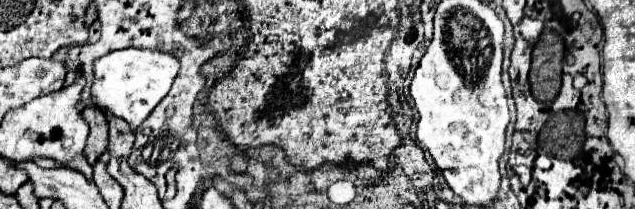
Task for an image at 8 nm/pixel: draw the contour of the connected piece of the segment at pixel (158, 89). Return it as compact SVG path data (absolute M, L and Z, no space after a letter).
M121 49L111 51L109 55L95 61L95 83L93 97L97 97L97 105L103 111L113 113L129 123L131 129L137 129L149 113L161 103L161 99L169 93L175 77L179 73L179 59L165 51L149 51L149 49Z

